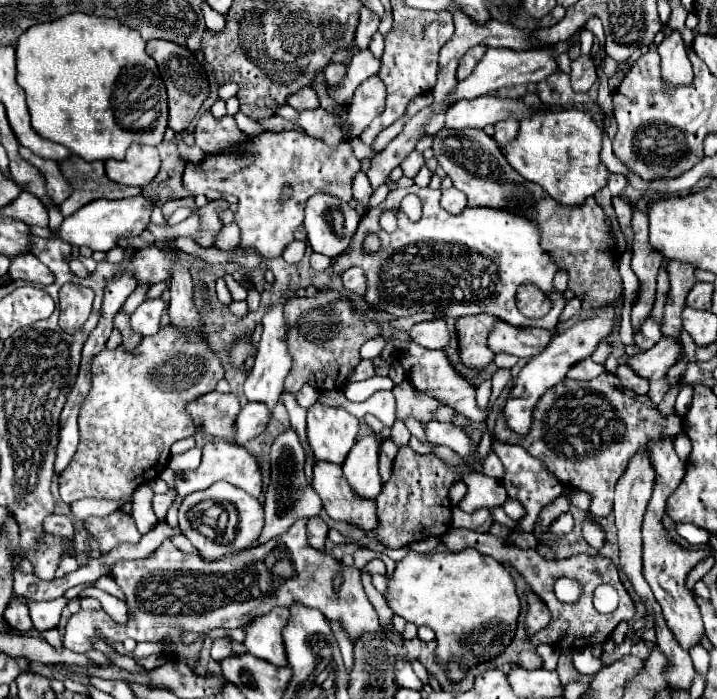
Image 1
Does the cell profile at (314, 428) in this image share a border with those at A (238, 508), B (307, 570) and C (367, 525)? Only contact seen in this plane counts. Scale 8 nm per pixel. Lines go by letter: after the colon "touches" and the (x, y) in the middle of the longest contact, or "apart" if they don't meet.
A: apart
B: apart
C: touches (329, 462)

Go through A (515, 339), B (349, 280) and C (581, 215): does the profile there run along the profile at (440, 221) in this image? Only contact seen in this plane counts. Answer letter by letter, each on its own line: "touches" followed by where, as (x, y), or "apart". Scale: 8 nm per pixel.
A: touches (525, 326)
B: touches (363, 273)
C: touches (526, 218)

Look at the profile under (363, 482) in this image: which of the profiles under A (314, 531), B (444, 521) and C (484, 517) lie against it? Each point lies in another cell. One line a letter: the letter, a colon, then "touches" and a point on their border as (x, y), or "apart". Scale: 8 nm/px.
A: apart
B: touches (379, 492)
C: apart

